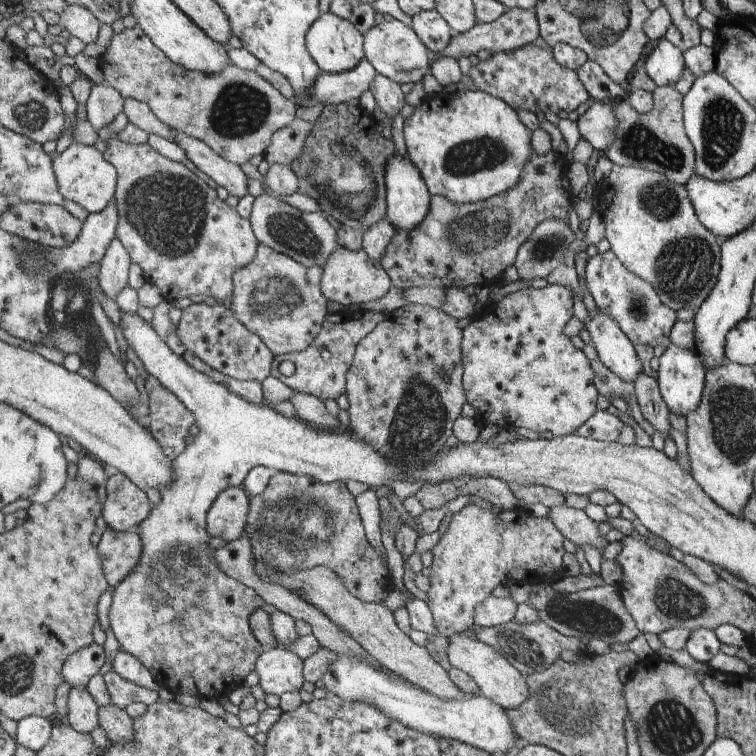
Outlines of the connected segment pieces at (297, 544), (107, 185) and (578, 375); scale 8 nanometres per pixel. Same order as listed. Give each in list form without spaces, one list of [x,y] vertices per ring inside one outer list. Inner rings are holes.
[[[280,471],[276,472],[274,476],[270,477],[266,490],[262,494],[253,496],[251,500],[251,515],[248,516],[248,536],[251,537],[255,556],[260,558],[260,564],[272,564],[272,568],[285,573],[294,569],[309,569],[316,568],[316,565],[326,565],[341,576],[348,590],[360,600],[368,603],[384,603],[384,600],[388,600],[388,594],[395,588],[392,582],[392,568],[388,568],[388,559],[384,560],[384,557],[371,546],[370,541],[366,540],[367,534],[364,534],[365,528],[362,526],[363,522],[360,522],[360,516],[358,516],[359,506],[356,506],[356,503],[354,502],[354,495],[348,492],[345,482],[324,483],[323,481],[314,480],[312,477],[298,476]]]
[[[72,141],[70,146],[56,157],[55,173],[56,180],[59,180],[60,192],[90,213],[103,211],[115,198],[118,169],[93,145]]]
[[[543,284],[540,289],[536,287],[528,287],[527,289],[516,290],[505,296],[501,301],[496,303],[499,308],[498,312],[484,314],[482,318],[471,318],[470,324],[464,328],[463,338],[463,361],[464,361],[464,390],[467,392],[468,402],[473,406],[476,419],[482,427],[486,424],[494,423],[498,428],[526,428],[535,432],[550,432],[555,437],[563,437],[574,434],[578,431],[588,419],[596,412],[596,386],[594,386],[595,378],[593,368],[590,368],[588,358],[576,350],[570,342],[570,338],[564,334],[564,327],[570,318],[572,318],[572,295],[573,293],[568,287],[557,284]]]

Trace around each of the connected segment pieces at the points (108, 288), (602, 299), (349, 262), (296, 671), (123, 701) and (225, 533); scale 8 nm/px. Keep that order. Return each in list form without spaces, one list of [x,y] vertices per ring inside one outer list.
[[[115,236],[99,262],[97,274],[99,287],[110,300],[115,301],[116,296],[128,285],[131,263],[128,251]]]
[[[598,252],[590,257],[585,268],[585,281],[598,310],[608,313],[620,324],[619,327],[632,336],[634,344],[656,346],[658,352],[670,346],[670,333],[678,320],[676,311],[661,301],[652,284],[625,267],[615,252]]]
[[[340,245],[331,252],[330,258],[323,266],[323,292],[328,300],[338,302],[340,306],[380,300],[388,294],[390,286],[393,284],[384,267],[379,262],[375,263],[363,248],[353,251]]]
[[[284,646],[268,649],[260,655],[256,663],[256,672],[265,694],[282,695],[295,693],[302,688],[302,660]]]
[[[116,671],[106,673],[103,678],[110,692],[111,704],[119,709],[125,710],[132,702],[151,705],[158,700],[157,687],[152,689],[138,687],[122,678]]]
[[[242,486],[228,487],[212,503],[207,514],[207,532],[218,536],[226,543],[240,538],[246,526],[248,514],[248,494]]]

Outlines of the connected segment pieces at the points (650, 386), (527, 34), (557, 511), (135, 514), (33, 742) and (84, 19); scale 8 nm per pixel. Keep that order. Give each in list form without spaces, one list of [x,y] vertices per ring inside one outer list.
[[[640,371],[635,378],[635,394],[640,405],[643,417],[652,424],[655,430],[662,432],[665,438],[670,435],[669,408],[661,395],[659,384],[656,378],[648,376],[644,371]]]
[[[511,8],[492,22],[477,22],[470,31],[454,34],[445,50],[441,53],[430,53],[429,60],[433,61],[443,56],[454,57],[458,60],[462,55],[469,57],[470,54],[477,54],[481,49],[488,50],[490,54],[498,51],[508,52],[534,42],[538,36],[539,24],[534,9]]]
[[[568,505],[550,507],[547,514],[554,526],[575,545],[591,544],[601,549],[603,554],[608,541],[598,532],[597,522],[584,509],[570,508]]]
[[[124,473],[107,479],[103,517],[108,527],[116,532],[135,530],[150,514],[151,508],[145,490]]]
[[[30,715],[18,721],[16,742],[38,752],[48,744],[52,730],[49,719]]]
[[[68,5],[58,16],[62,16],[58,28],[64,28],[64,30],[70,32],[72,36],[77,36],[84,43],[88,44],[98,36],[101,23],[89,8]]]

